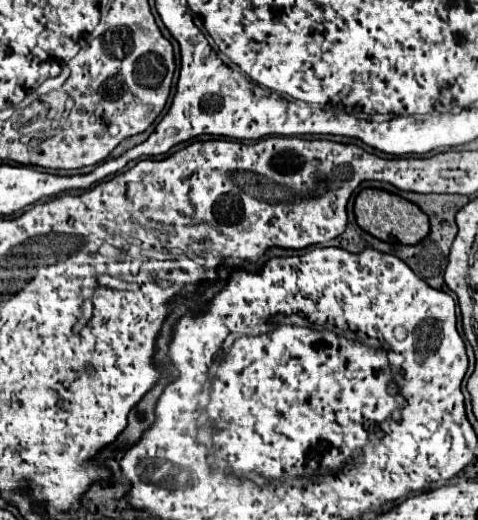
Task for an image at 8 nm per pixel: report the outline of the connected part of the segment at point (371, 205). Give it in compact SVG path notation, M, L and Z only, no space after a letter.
M363 189L357 199L355 199L355 217L357 217L357 225L371 233L373 237L387 241L387 243L403 243L403 245L417 245L419 241L423 241L429 233L429 219L427 215L413 203L387 193L387 191L379 191L379 189Z

